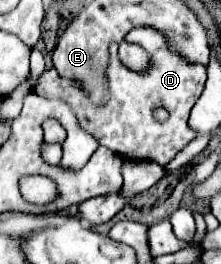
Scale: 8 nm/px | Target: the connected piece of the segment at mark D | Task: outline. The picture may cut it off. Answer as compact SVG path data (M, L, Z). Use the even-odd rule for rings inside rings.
M139 26L133 28L125 42L133 42L143 46L153 60L153 68L147 74L137 74L125 68L117 58L117 42L109 44L109 62L105 68L105 80L109 98L103 106L95 106L85 88L73 78L61 78L55 68L49 68L37 76L33 82L33 92L41 96L59 96L63 98L75 112L79 126L89 132L101 146L113 150L115 154L127 156L125 160L151 160L157 164L167 164L175 158L179 150L183 150L191 140L199 134L189 126L189 112L201 90L205 86L205 66L185 62L185 58L169 48L167 38L153 28ZM155 110L167 110L167 120L157 120Z

